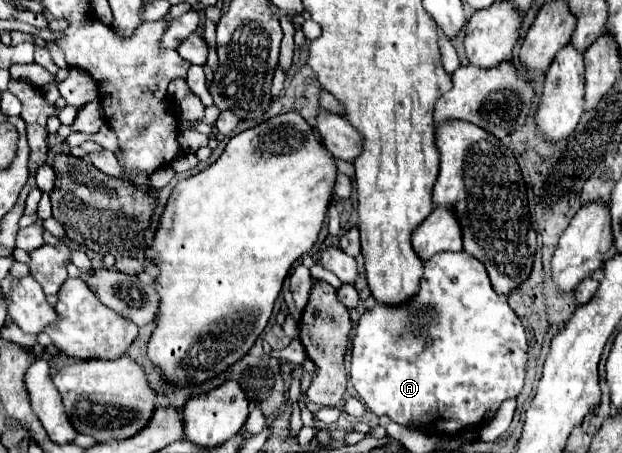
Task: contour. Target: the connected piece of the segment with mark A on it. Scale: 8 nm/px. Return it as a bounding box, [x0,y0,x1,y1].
[351,250,527,434]

